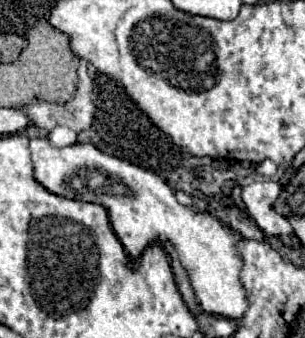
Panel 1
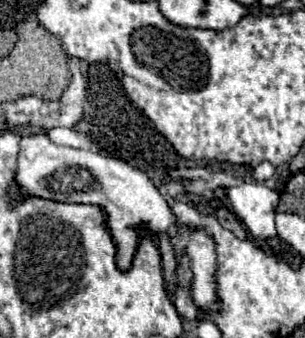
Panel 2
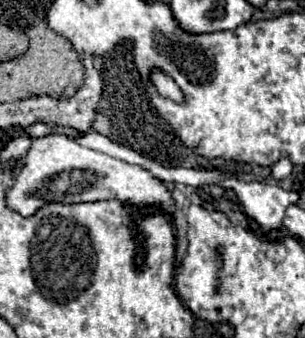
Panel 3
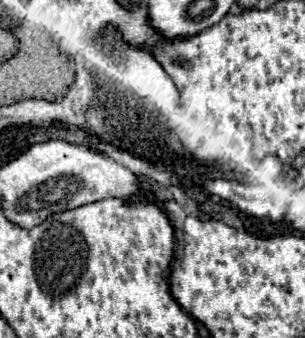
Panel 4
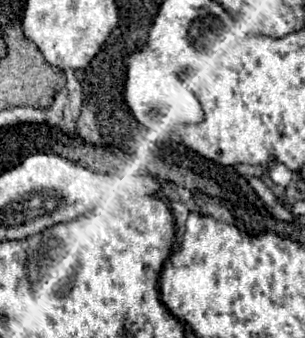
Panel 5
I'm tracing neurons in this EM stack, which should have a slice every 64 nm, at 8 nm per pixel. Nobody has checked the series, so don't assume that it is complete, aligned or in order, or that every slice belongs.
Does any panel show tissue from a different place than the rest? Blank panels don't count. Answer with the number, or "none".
none

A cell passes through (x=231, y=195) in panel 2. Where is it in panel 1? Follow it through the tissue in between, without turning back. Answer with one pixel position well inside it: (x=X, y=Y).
(x=259, y=198)

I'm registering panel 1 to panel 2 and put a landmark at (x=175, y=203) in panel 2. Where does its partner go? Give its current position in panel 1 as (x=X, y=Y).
(x=182, y=202)

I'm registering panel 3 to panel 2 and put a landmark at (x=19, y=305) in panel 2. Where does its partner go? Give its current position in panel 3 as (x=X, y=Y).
(x=37, y=303)

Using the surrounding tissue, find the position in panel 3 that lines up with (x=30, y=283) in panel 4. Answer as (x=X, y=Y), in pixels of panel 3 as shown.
(x=27, y=279)

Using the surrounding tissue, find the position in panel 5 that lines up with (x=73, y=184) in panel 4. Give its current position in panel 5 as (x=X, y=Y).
(x=66, y=195)

